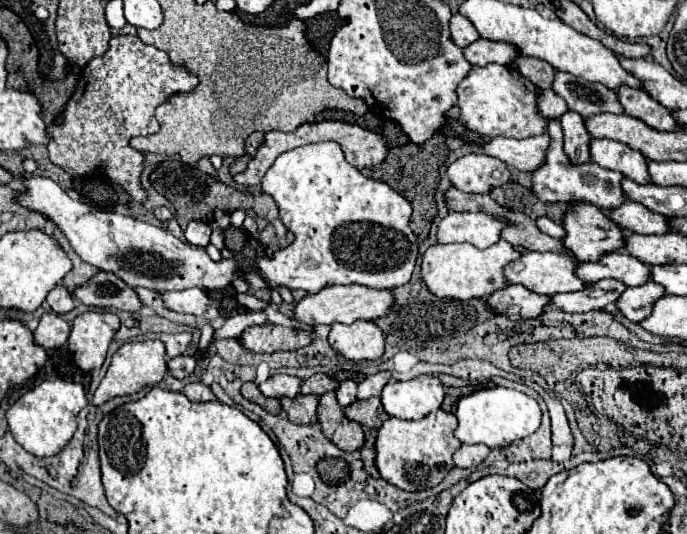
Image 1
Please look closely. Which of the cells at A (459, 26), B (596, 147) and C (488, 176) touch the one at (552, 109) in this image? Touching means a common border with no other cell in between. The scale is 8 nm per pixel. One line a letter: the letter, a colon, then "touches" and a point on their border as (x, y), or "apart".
A: apart
B: apart
C: apart

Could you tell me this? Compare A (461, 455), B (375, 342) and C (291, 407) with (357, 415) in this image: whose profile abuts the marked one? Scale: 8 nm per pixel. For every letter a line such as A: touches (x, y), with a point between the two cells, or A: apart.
A: apart
B: apart
C: apart

